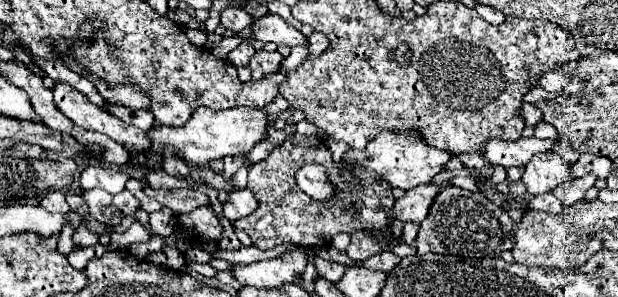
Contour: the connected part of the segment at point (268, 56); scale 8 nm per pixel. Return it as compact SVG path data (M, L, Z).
M256 51L250 59L250 69L252 69L252 79L262 79L270 73L276 73L280 69L282 63L282 55L280 53L270 53L270 51Z

